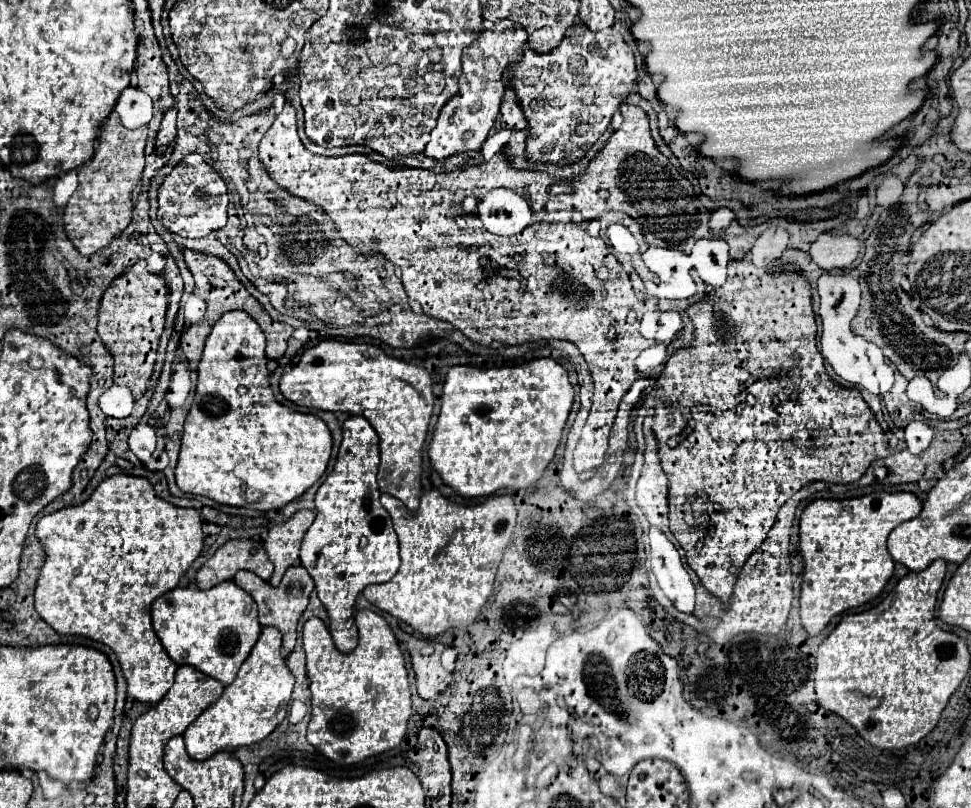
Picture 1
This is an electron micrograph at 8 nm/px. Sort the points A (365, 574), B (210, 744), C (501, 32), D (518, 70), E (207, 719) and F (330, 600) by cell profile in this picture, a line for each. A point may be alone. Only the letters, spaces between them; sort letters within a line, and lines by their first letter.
A F
B E
C
D

